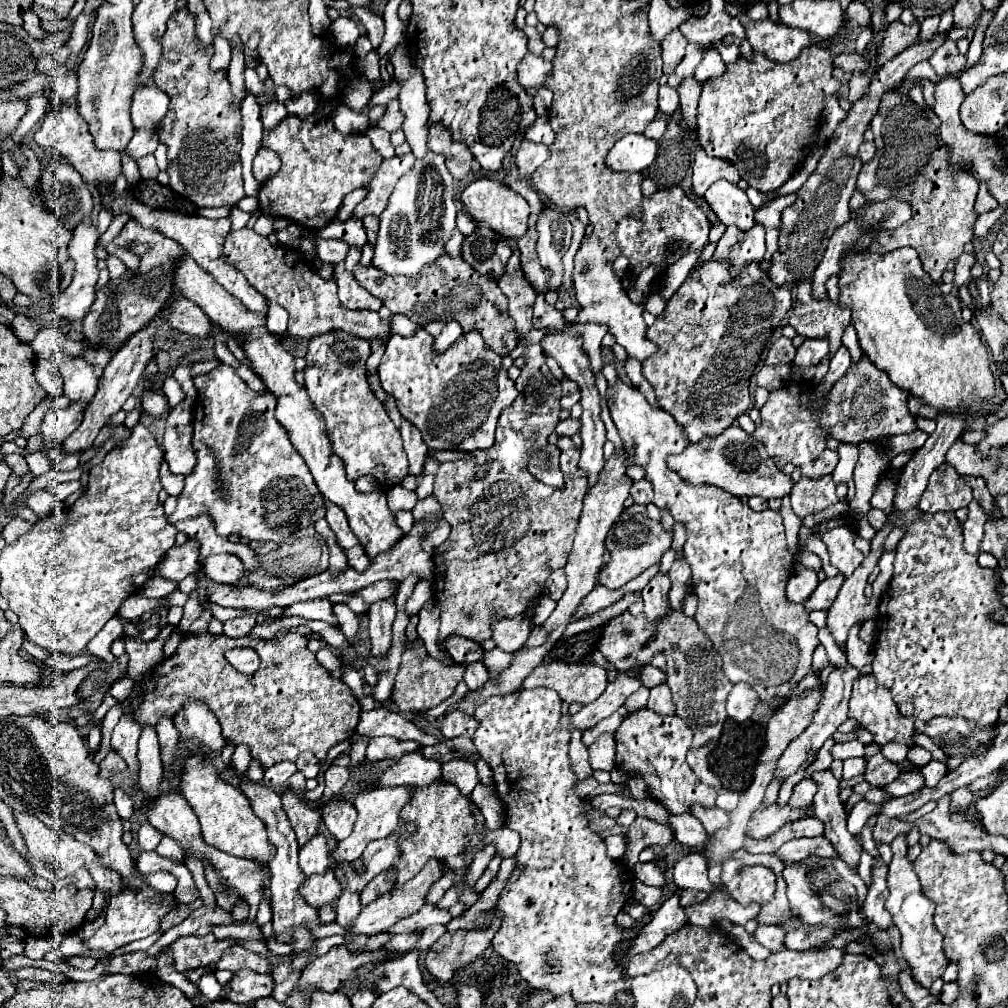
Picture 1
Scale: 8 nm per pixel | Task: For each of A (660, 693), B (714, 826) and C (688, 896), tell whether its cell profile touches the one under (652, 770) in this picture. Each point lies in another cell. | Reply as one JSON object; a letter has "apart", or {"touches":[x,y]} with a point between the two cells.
{"A":{"touches":[659,714]},"B":{"touches":[701,806]},"C":"apart"}

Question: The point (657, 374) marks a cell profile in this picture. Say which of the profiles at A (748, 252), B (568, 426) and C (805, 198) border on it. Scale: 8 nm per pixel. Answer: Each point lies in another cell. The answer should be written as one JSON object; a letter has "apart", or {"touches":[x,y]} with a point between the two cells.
{"A":{"touches":[728,266]},"B":"apart","C":{"touches":[773,281]}}

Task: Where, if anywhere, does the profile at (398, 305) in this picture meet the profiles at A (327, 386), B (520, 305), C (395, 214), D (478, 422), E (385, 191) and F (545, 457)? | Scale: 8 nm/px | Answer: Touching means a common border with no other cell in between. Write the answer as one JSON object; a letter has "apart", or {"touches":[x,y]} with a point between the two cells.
{"A":"apart","B":{"touches":[507,311]},"C":{"touches":[395,274]},"D":{"touches":[484,342]},"E":"apart","F":"apart"}

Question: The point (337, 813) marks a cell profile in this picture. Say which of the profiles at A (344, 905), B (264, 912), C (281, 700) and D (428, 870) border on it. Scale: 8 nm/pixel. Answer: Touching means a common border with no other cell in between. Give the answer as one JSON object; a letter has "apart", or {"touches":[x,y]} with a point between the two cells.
{"A":"apart","B":"apart","C":"apart","D":"apart"}

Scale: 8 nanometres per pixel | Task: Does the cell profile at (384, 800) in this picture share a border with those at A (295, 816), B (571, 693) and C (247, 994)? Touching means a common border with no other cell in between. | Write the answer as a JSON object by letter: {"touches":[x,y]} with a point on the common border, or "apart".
{"A":"apart","B":"apart","C":"apart"}

